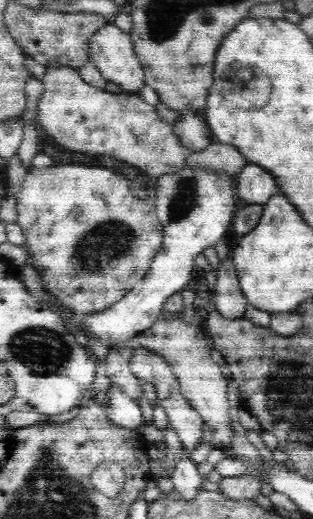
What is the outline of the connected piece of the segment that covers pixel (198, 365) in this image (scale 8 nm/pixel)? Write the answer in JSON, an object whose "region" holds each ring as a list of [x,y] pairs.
{"region":[[[157,321],[150,329],[142,331],[133,341],[126,343],[125,347],[121,345],[111,345],[111,349],[129,348],[133,349],[147,348],[151,352],[157,351],[157,354],[163,355],[169,365],[172,366],[173,374],[181,386],[182,395],[188,400],[204,423],[213,429],[211,443],[215,449],[222,449],[223,446],[233,443],[233,428],[231,427],[231,410],[229,405],[227,379],[223,377],[222,370],[217,363],[213,362],[212,355],[209,355],[209,343],[207,343],[206,333],[203,333],[203,327],[197,323],[181,323],[181,321]]]}

